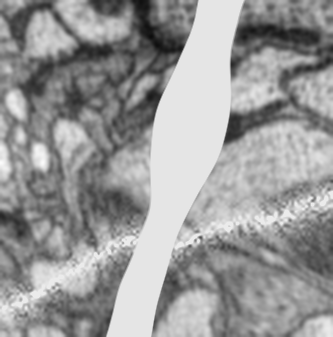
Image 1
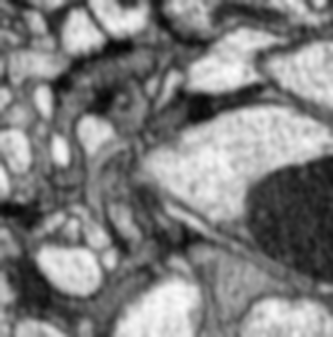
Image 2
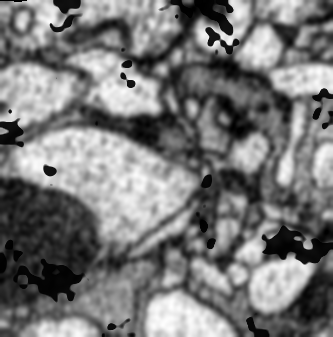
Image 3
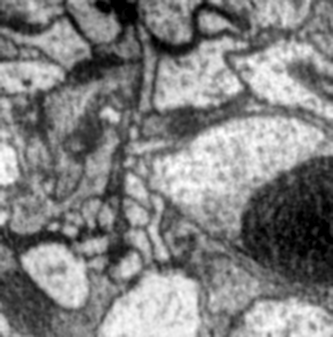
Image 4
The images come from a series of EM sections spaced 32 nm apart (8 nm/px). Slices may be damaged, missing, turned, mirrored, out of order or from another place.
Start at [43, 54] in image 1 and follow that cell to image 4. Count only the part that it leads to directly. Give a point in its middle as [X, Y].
[61, 42]

